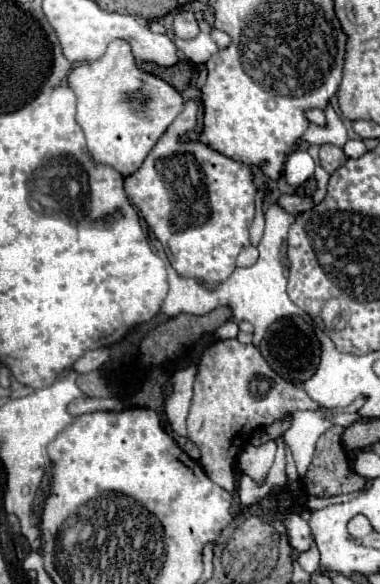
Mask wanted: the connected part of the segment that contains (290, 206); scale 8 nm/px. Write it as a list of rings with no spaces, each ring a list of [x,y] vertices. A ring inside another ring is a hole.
[[[282,194],[276,202],[278,202],[278,206],[282,206],[290,214],[302,214],[302,212],[306,212],[306,210],[310,210],[314,206],[310,196],[296,196],[296,194],[292,194],[292,196]]]

